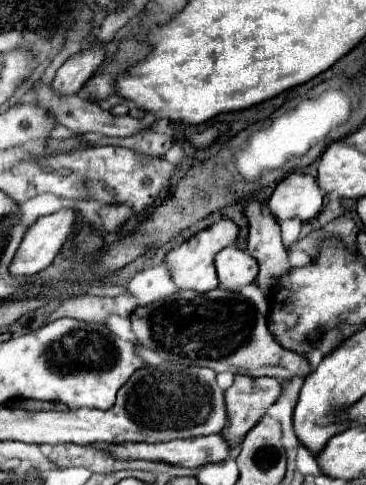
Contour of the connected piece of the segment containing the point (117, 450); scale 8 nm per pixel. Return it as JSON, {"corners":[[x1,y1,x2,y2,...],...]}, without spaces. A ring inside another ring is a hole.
{"corners":[[210,434,210,436,200,436,200,438,190,438,190,440,172,440,172,442,156,442,156,444,146,444,146,442,134,442,134,444,110,444,106,446,108,454,118,458,118,460,154,460,154,462,166,462,174,466,184,466,184,468,198,468,210,462,222,462,230,456,232,448,230,444,220,436,220,434]]}

